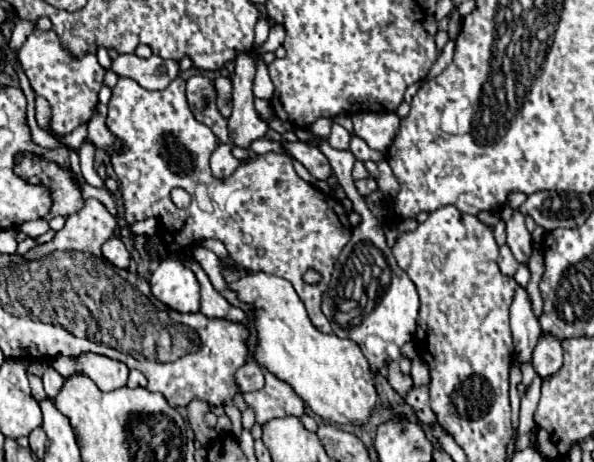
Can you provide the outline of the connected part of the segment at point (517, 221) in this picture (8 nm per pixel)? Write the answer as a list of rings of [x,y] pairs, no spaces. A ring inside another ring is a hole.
[[[513,212],[511,220],[507,222],[507,246],[511,248],[517,262],[527,264],[531,254],[531,234],[525,228],[525,216],[521,212]]]

